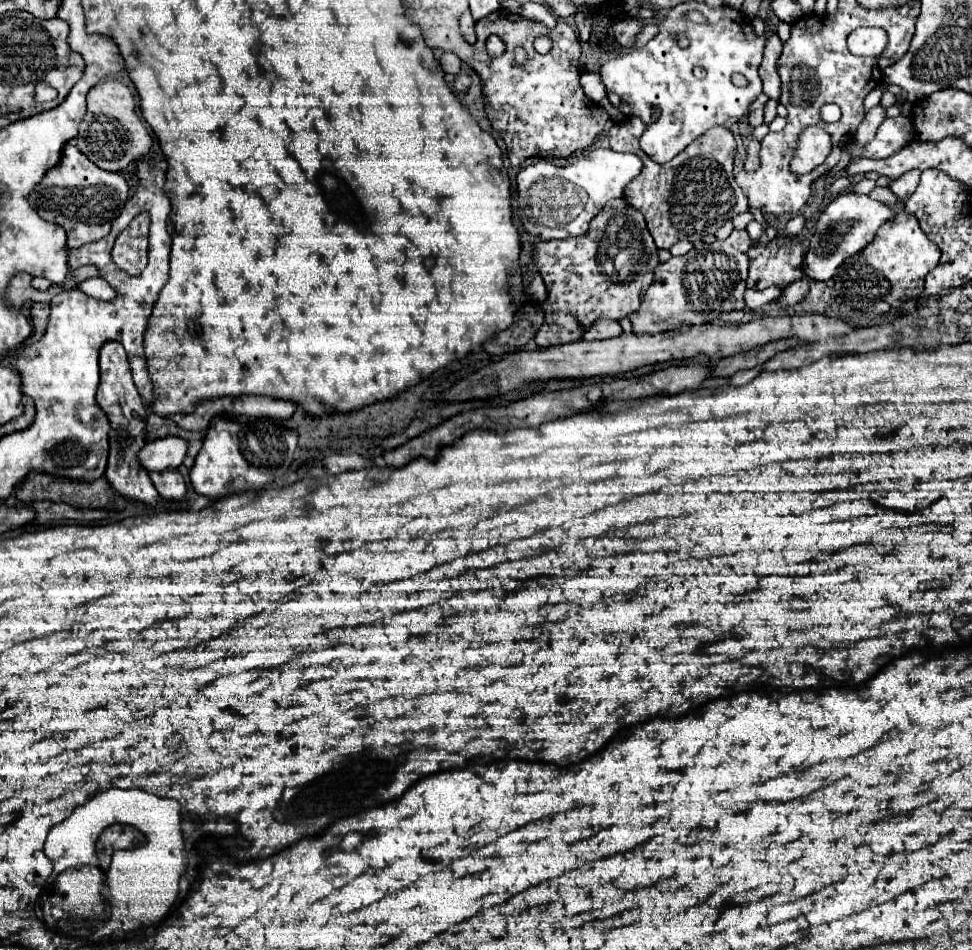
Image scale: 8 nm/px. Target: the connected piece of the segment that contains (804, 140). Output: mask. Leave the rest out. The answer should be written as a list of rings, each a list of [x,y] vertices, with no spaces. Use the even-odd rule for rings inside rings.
[[[817,125],[805,127],[799,133],[797,149],[789,163],[791,173],[795,173],[795,175],[809,173],[811,169],[815,169],[817,165],[821,165],[827,159],[829,151],[831,151],[831,135]]]

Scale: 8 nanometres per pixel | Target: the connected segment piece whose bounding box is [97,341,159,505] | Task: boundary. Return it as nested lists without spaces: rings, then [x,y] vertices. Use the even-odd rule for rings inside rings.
[[[105,343],[99,353],[99,365],[101,365],[101,383],[97,389],[97,403],[105,411],[109,423],[111,423],[111,451],[109,451],[109,465],[105,471],[107,481],[127,499],[137,499],[145,505],[155,505],[159,499],[157,489],[153,487],[149,473],[139,463],[139,449],[145,445],[147,437],[147,409],[143,405],[141,395],[137,393],[137,387],[131,377],[129,361],[125,355],[125,349],[121,343]]]

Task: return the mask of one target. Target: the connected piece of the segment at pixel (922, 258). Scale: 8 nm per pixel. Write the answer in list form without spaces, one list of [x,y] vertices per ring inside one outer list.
[[[875,187],[869,193],[871,199],[881,201],[883,205],[893,209],[893,219],[883,223],[877,229],[875,239],[859,251],[855,257],[847,259],[837,271],[835,271],[835,293],[843,297],[847,307],[863,307],[863,305],[875,305],[877,301],[885,301],[891,307],[901,307],[905,301],[915,299],[923,293],[923,281],[925,275],[937,265],[941,251],[935,243],[927,239],[927,235],[921,231],[921,227],[915,221],[915,215],[905,211],[905,203],[899,201],[889,187]]]

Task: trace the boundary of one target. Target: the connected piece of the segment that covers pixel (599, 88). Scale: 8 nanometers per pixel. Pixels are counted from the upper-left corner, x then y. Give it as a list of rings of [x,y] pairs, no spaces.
[[[585,73],[585,75],[581,75],[581,87],[583,87],[585,95],[589,99],[593,99],[595,103],[599,103],[605,97],[605,89],[603,89],[603,81],[601,81],[599,73]]]

